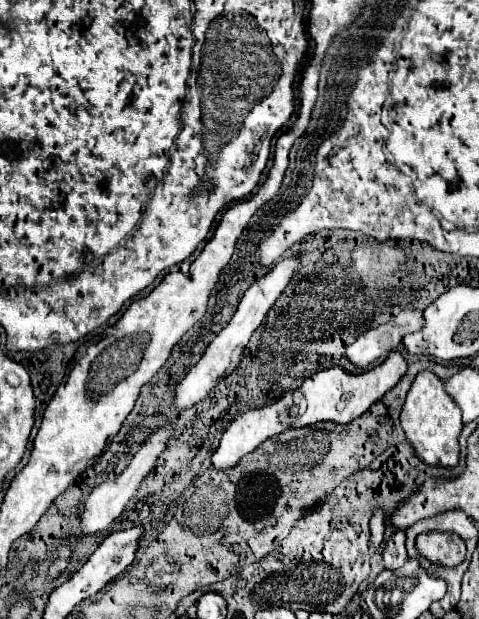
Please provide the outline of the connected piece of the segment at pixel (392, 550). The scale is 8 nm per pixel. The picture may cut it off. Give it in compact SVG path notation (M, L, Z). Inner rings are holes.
M395 531L387 535L385 549L383 549L383 563L387 569L395 570L403 566L407 561L405 551L405 531Z

